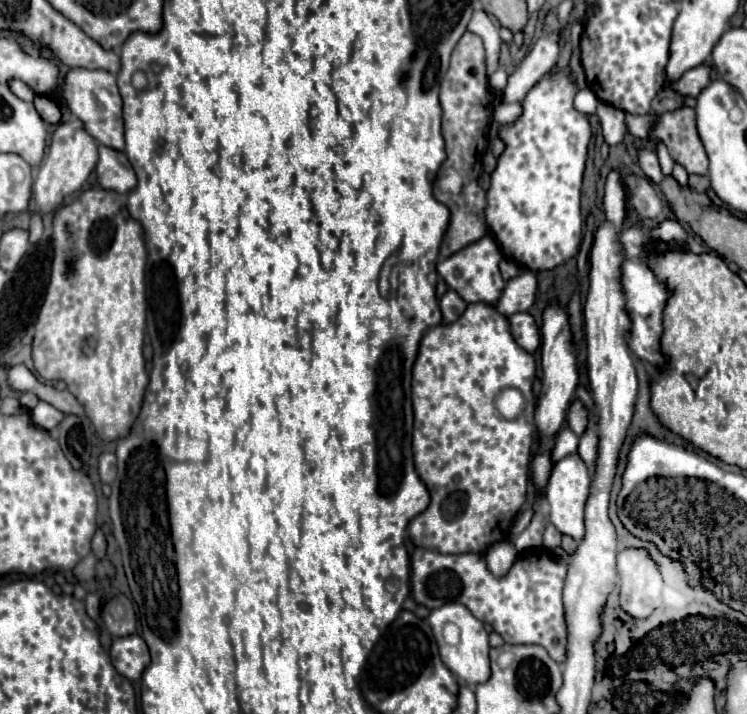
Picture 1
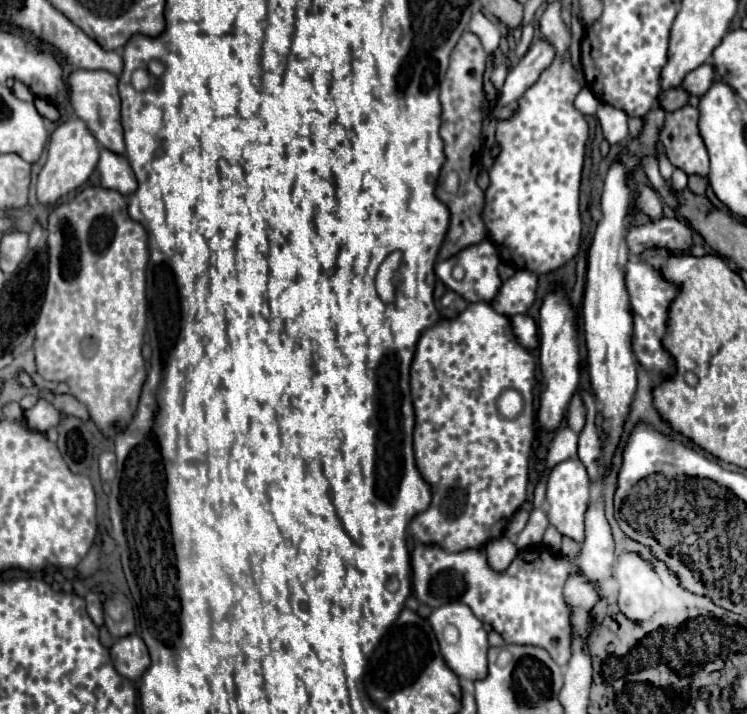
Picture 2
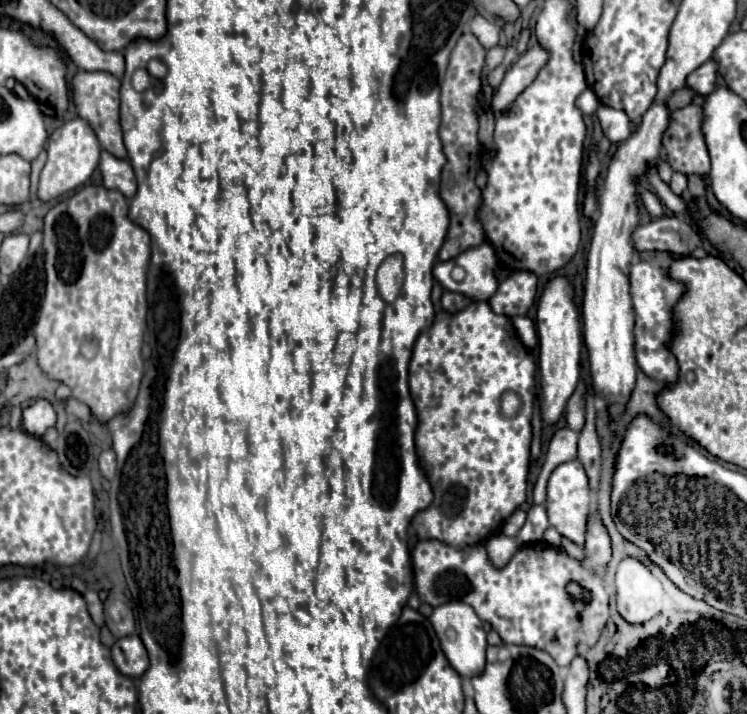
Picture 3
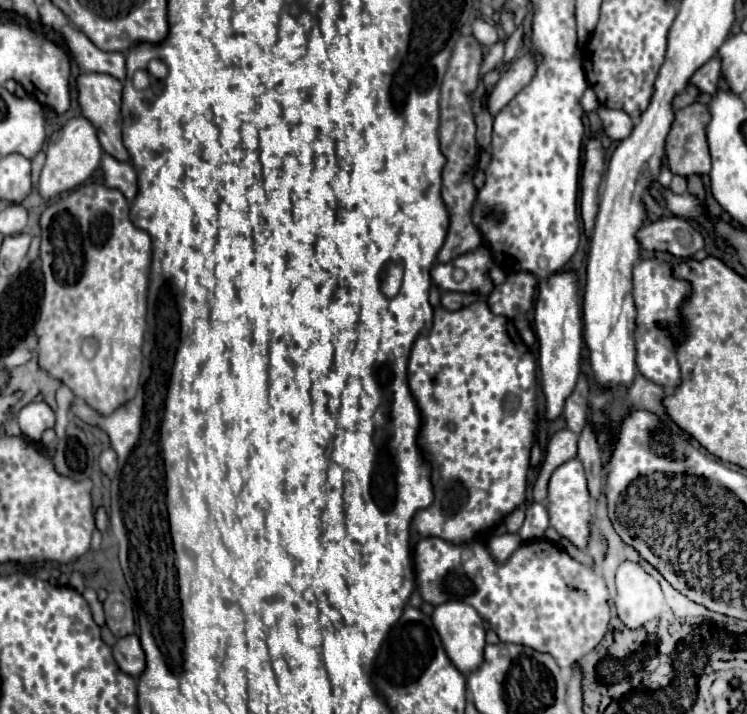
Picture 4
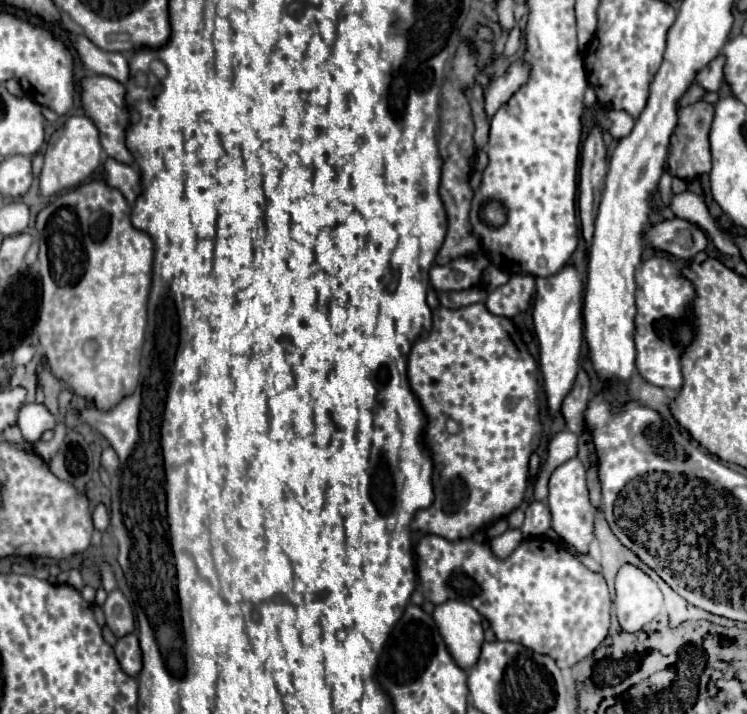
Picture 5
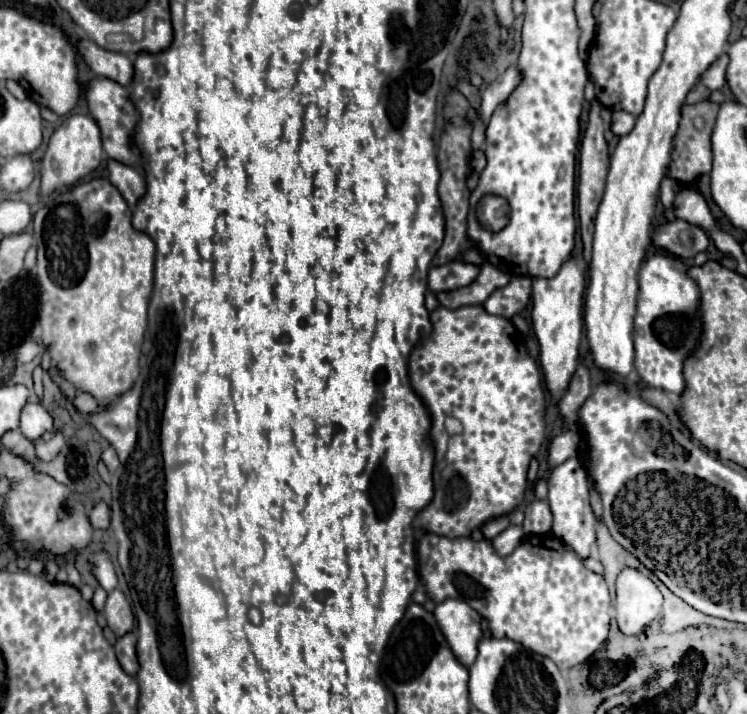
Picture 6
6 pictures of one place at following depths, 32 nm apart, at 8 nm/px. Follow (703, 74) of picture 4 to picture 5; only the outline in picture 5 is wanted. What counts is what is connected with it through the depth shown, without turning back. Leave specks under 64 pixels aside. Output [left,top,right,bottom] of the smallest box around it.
[696,54,724,92]

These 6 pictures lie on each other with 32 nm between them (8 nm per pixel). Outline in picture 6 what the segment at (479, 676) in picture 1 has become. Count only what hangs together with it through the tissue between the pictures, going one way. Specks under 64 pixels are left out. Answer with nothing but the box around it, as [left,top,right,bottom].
[434,600,482,666]

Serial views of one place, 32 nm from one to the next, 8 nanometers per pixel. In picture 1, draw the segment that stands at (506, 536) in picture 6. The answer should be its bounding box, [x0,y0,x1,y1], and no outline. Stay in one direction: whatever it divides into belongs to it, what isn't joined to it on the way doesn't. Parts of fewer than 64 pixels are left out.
[486,540,518,576]

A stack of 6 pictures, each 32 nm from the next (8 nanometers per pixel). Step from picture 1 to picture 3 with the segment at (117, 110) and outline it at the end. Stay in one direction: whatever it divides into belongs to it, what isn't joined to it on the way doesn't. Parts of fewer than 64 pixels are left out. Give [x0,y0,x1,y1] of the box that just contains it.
[74,72,126,158]

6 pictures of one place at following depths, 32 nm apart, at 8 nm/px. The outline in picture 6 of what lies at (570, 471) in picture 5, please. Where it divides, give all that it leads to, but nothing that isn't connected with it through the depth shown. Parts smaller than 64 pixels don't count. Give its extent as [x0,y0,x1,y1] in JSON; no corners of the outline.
[548,458,596,560]

